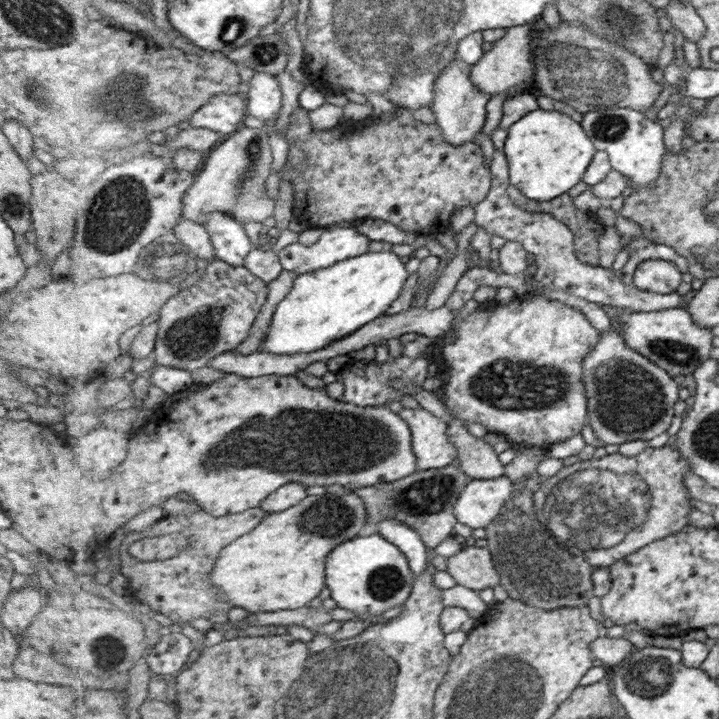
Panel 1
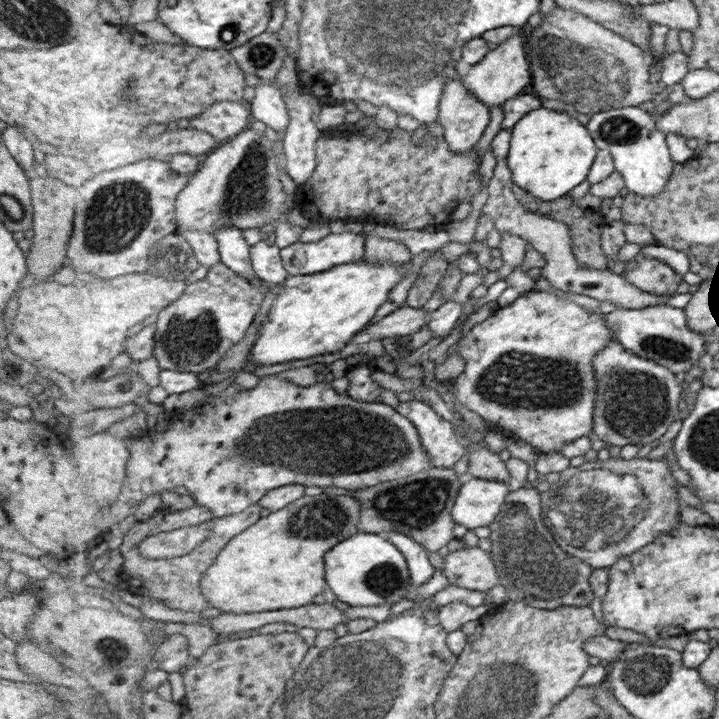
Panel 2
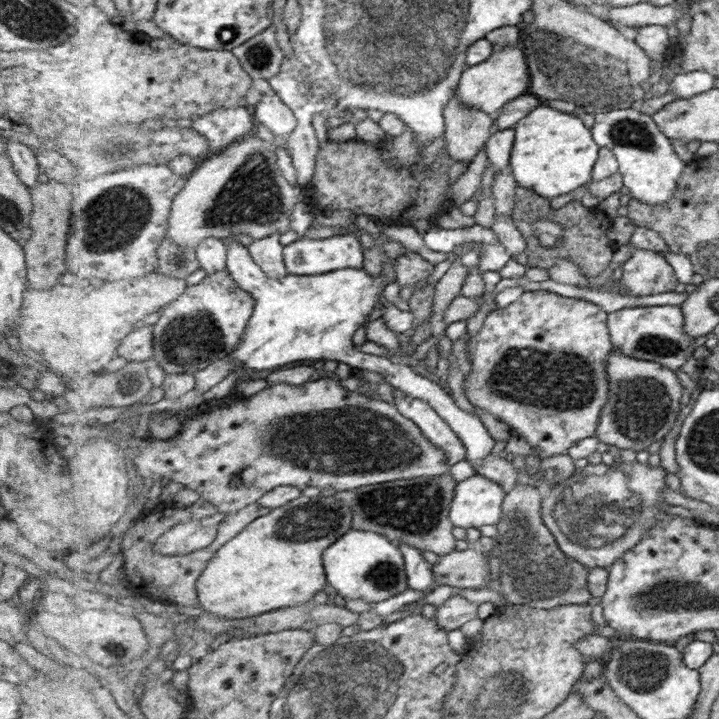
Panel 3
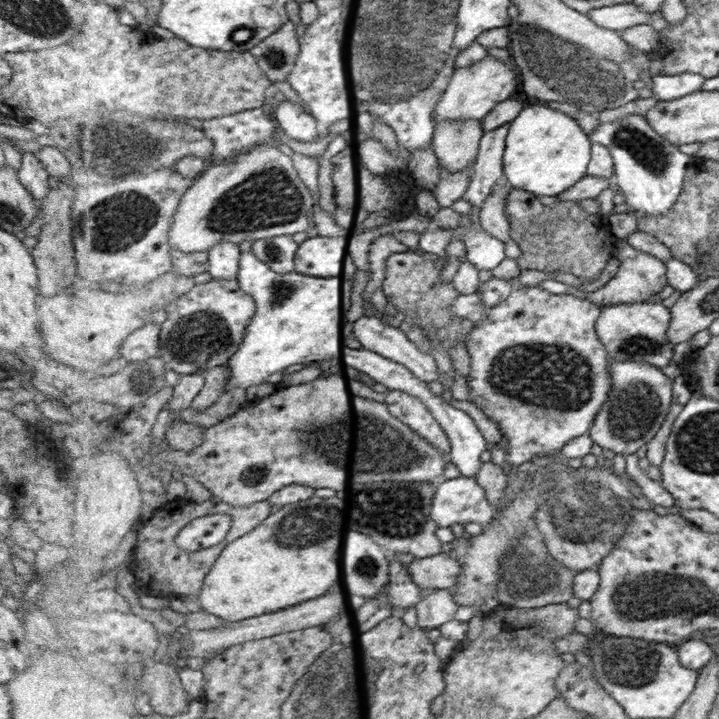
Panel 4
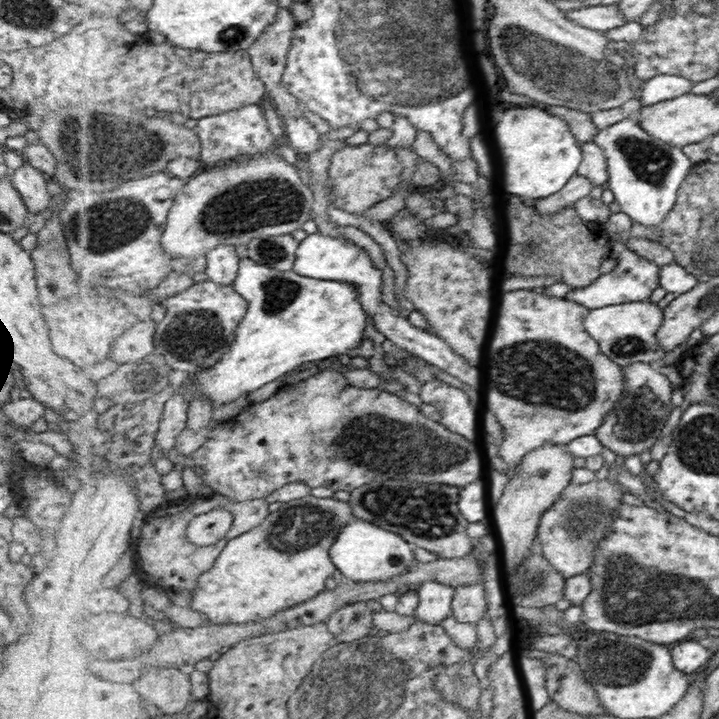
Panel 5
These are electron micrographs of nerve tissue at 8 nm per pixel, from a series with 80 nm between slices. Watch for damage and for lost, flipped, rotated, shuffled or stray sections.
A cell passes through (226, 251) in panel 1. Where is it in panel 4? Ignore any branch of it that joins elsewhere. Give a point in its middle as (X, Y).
(308, 321)

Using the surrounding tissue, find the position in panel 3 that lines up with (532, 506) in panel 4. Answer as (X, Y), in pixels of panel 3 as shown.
(545, 506)

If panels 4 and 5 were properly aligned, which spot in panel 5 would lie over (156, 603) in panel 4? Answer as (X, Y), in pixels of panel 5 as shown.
(154, 602)

